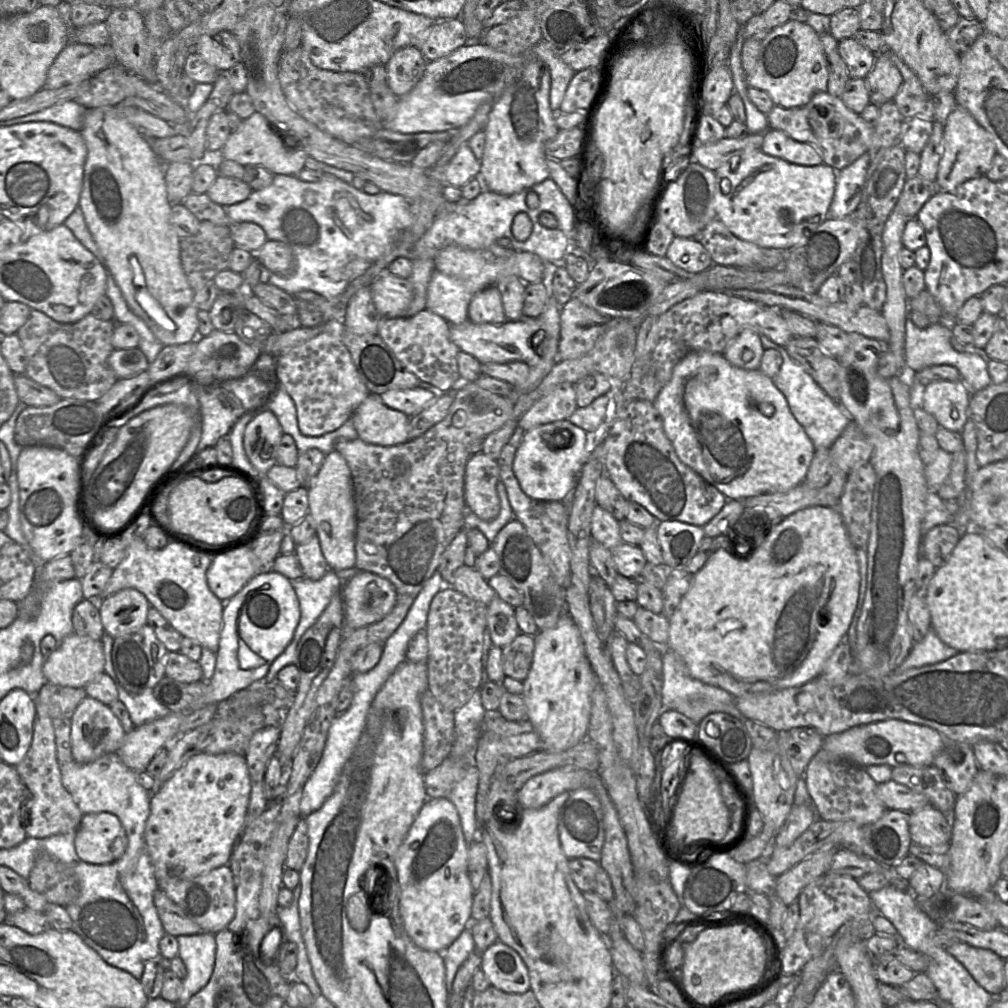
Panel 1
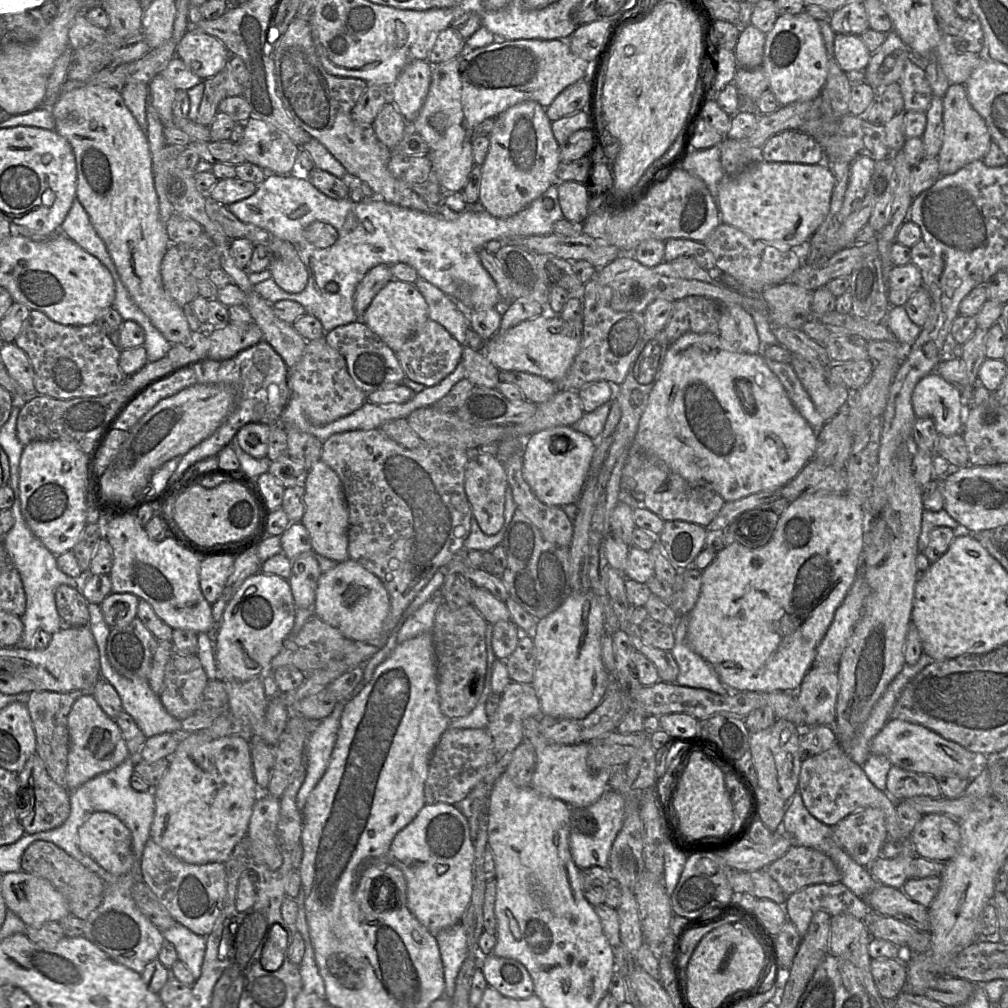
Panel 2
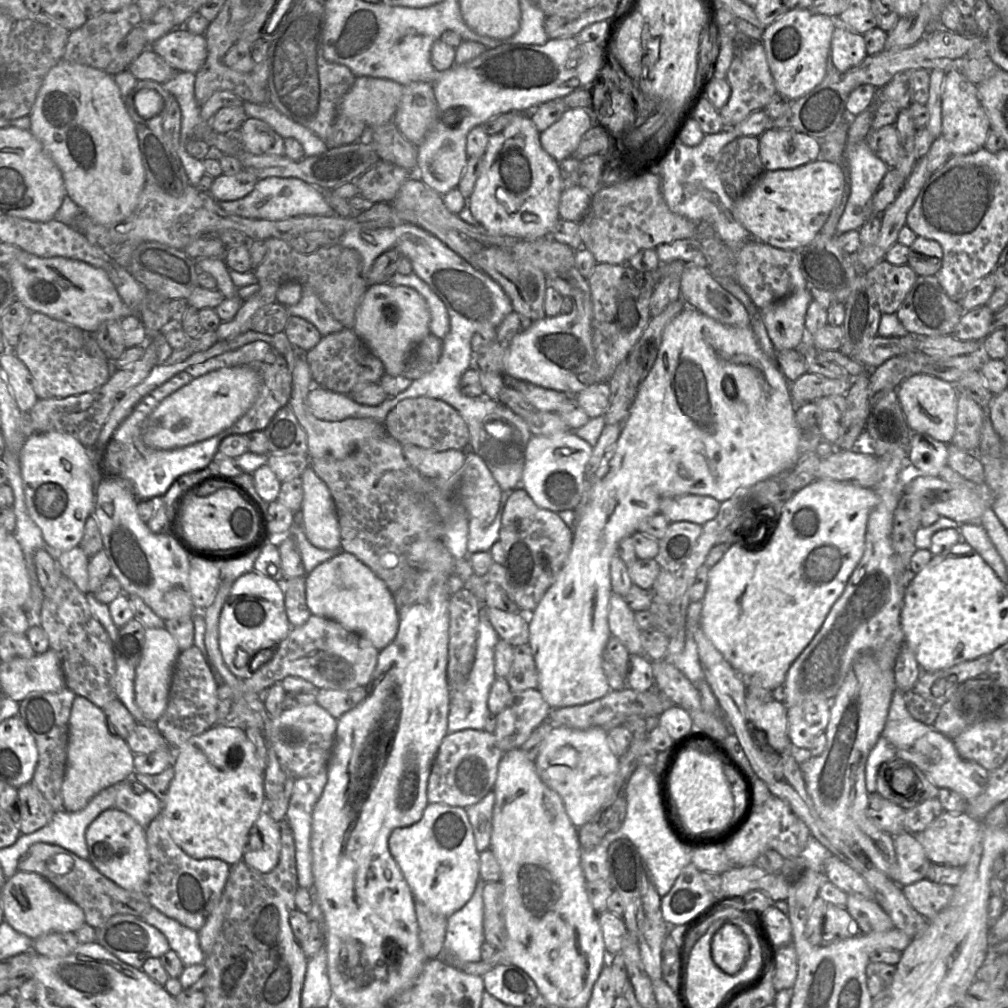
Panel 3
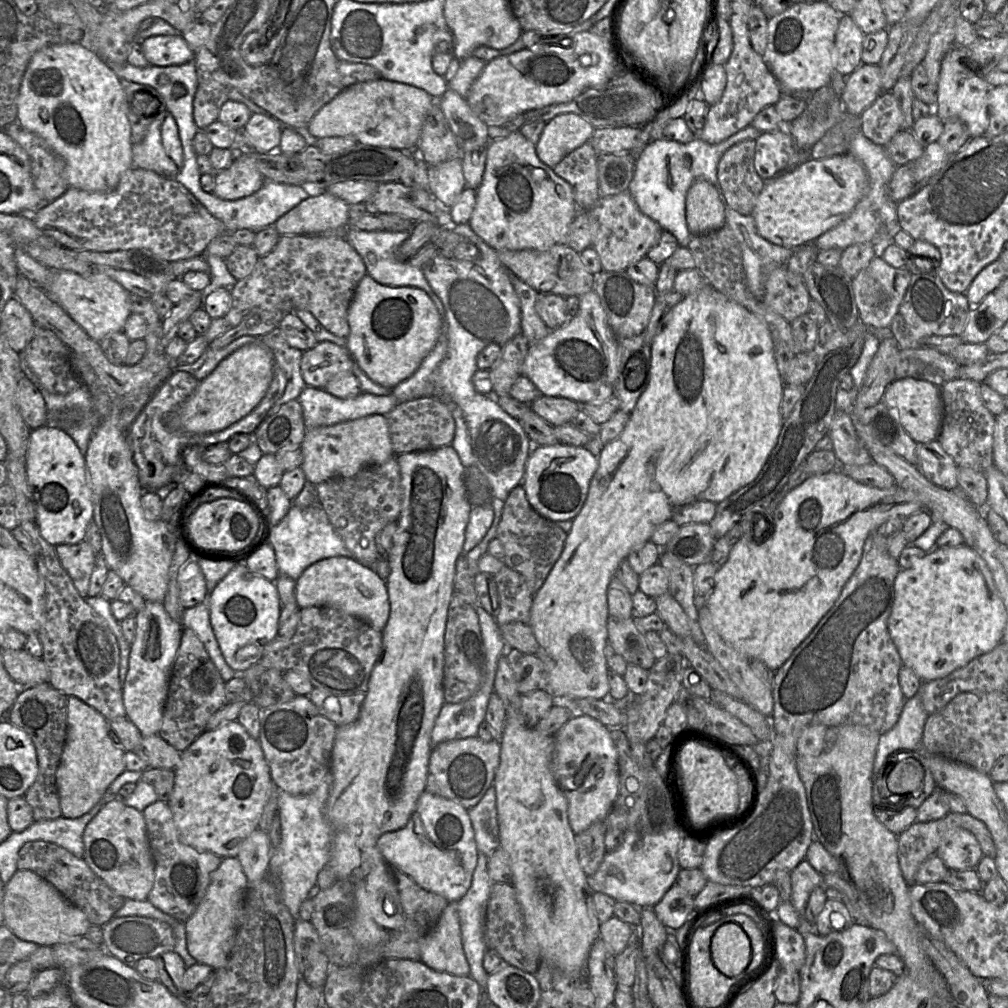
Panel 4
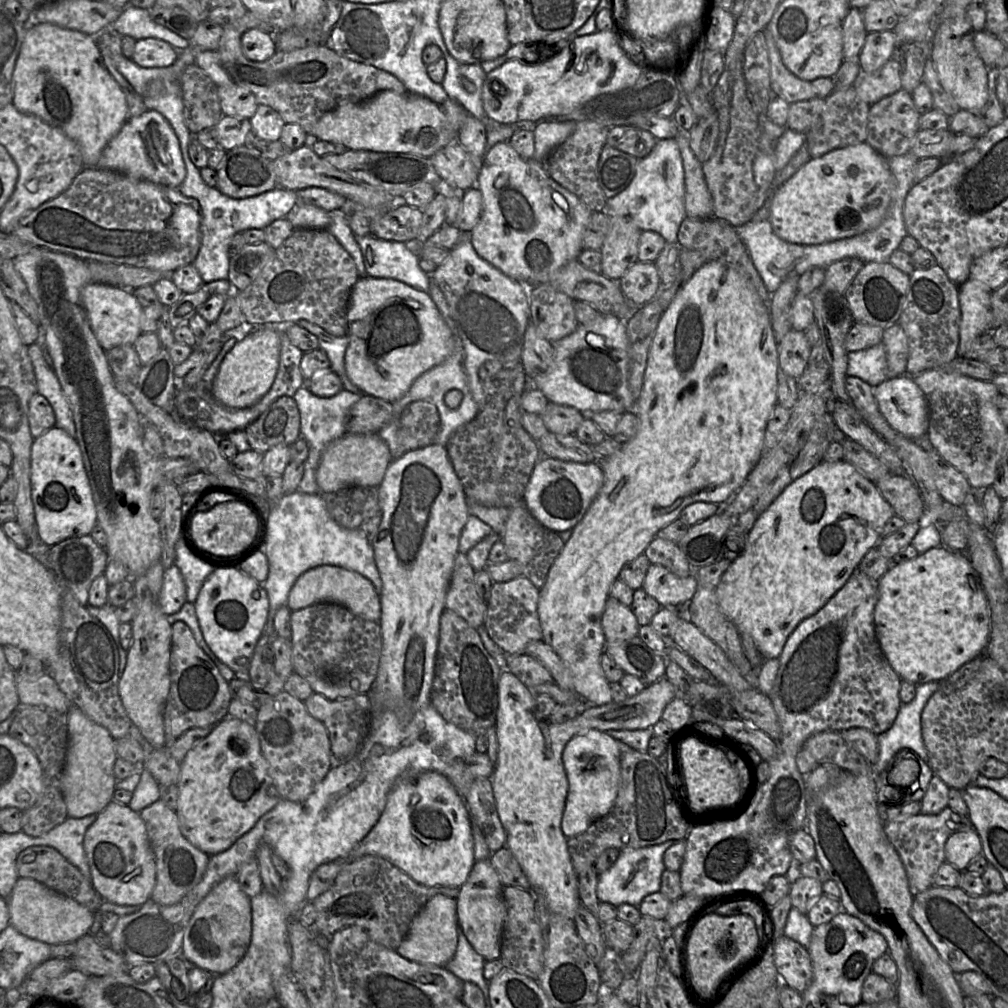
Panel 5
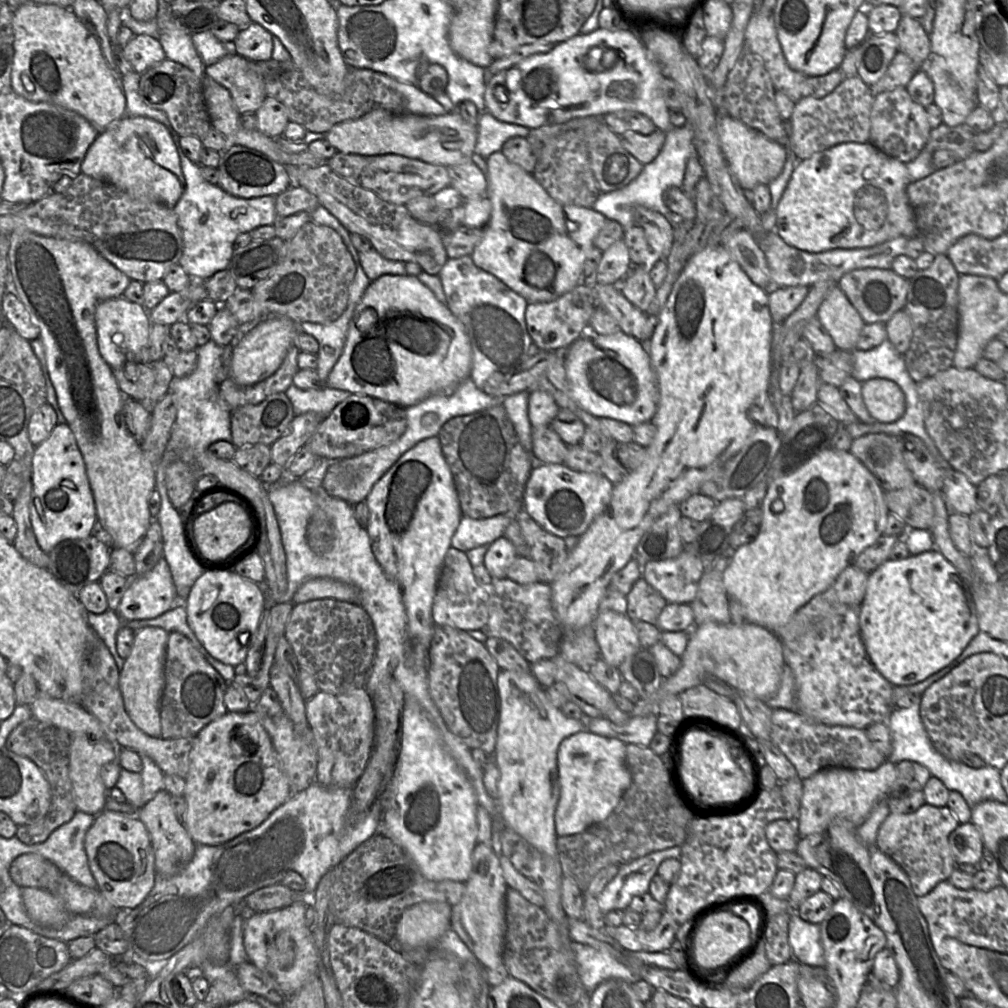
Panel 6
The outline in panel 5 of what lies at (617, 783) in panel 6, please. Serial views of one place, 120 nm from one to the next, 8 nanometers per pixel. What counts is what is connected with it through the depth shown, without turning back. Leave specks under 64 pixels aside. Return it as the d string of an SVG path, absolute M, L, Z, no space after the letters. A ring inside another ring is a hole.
M596 729L575 735L564 746L562 762L568 781L568 793L561 829L569 839L583 833L594 821L607 815L614 805L620 783L617 740L607 732Z

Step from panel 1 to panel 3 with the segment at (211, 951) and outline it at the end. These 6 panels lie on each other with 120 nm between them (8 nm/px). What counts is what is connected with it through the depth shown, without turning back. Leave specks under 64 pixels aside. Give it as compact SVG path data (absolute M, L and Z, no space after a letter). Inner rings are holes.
M154 907L142 913L140 918L166 937L170 949L178 955L185 967L204 963L206 955L200 947L196 931L165 916Z

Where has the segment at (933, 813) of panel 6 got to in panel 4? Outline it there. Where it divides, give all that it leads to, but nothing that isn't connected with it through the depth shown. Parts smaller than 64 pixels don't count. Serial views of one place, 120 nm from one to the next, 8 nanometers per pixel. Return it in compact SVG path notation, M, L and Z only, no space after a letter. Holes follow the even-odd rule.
M949 812L943 818L930 822L916 821L897 836L899 864L903 873L903 877L909 887L916 883L916 874L920 865L928 857L936 855L936 852L940 844L945 840L945 838L949 835L950 832L960 828L970 831L977 838L981 846L983 856L988 856L994 859L996 855L996 847L993 838L991 836L991 833L989 832L987 826L982 821L976 819L968 812L967 813Z

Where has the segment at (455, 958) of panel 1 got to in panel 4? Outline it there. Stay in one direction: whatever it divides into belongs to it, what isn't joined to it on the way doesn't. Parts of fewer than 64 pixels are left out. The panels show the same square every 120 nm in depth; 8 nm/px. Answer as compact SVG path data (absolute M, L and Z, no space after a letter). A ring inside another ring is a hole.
M478 852L477 865L472 876L471 886L466 894L456 902L460 922L462 947L470 967L469 976L480 985L482 991L486 991L488 976L483 967L483 957L487 948L485 942L485 917L487 901L493 884L487 872L487 863L488 856L484 853Z

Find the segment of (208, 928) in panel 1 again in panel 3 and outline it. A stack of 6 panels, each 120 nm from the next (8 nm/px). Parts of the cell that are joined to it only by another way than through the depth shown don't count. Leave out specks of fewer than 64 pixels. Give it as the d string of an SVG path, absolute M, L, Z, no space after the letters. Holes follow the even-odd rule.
M161 813L145 828L145 838L149 859L149 876L145 894L151 906L165 916L198 932L222 896L230 865L216 858L194 859L188 856L170 837Z

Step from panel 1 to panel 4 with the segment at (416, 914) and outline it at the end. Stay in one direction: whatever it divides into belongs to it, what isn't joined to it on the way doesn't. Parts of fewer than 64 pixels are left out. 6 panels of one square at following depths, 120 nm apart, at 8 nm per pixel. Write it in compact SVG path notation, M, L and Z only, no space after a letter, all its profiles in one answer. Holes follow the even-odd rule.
M422 792L407 824L396 831L383 833L377 840L377 848L385 861L409 876L421 888L441 895L448 903L457 902L468 891L477 865L478 850L468 810L447 798Z

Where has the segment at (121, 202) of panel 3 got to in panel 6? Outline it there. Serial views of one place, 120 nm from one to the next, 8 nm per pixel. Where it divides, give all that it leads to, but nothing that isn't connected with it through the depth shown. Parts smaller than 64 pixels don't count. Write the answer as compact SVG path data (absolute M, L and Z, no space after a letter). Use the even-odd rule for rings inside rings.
M23 4L15 9L13 18L13 35L14 58L11 72L11 88L15 93L32 102L47 102L75 111L86 118L99 133L126 115L126 98L120 81L117 80L111 68L105 61L97 39L90 33L72 9L54 4Z

